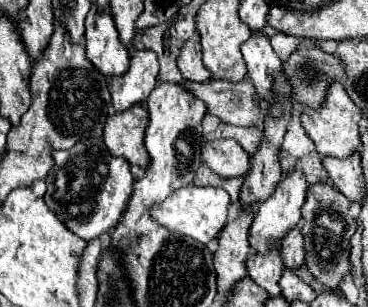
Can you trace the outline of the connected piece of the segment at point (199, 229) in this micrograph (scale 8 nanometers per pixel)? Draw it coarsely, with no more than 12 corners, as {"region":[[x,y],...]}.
{"region":[[186,185],[150,207],[162,227],[208,243],[226,225],[220,187]]}

